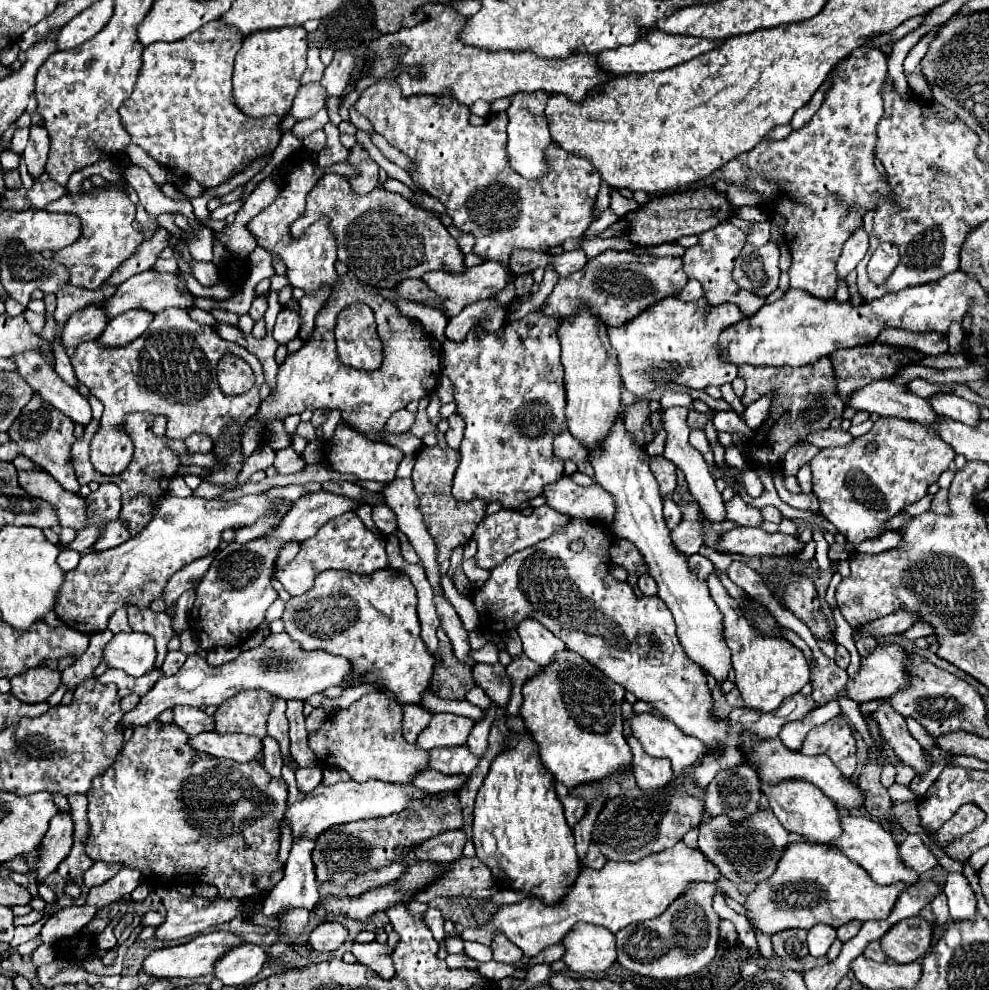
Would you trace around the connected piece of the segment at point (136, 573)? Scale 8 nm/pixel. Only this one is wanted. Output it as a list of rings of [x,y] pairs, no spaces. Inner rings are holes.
[[[263,493],[247,495],[237,501],[199,499],[193,495],[177,499],[165,495],[159,503],[159,511],[141,533],[119,547],[83,555],[79,567],[65,573],[65,581],[55,599],[57,617],[69,627],[93,635],[107,629],[111,615],[119,607],[135,605],[147,609],[151,601],[161,597],[175,571],[219,547],[223,529],[237,529],[255,523],[255,519],[263,517],[273,503],[275,501],[269,501]]]

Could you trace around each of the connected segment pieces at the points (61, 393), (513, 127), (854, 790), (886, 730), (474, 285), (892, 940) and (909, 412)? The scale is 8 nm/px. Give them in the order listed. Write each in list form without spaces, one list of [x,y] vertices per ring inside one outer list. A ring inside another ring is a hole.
[[[23,353],[13,359],[17,363],[19,375],[41,395],[43,401],[57,407],[65,413],[73,423],[87,425],[91,421],[91,405],[89,401],[79,395],[77,389],[67,387],[59,375],[55,375],[53,367],[39,355],[39,353]]]
[[[543,91],[511,97],[511,105],[509,105],[509,113],[507,113],[509,115],[507,153],[509,153],[511,167],[515,167],[515,171],[519,175],[523,175],[525,179],[537,179],[539,175],[547,173],[547,165],[543,163],[543,147],[547,147],[547,143],[551,143],[547,115],[545,115],[547,99],[549,99],[549,95]]]
[[[743,733],[741,739],[743,739],[743,751],[747,751],[747,763],[761,775],[763,781],[779,783],[779,781],[785,781],[785,779],[807,779],[809,783],[817,785],[835,805],[843,805],[845,809],[853,809],[853,807],[863,805],[865,797],[859,791],[859,787],[853,785],[849,779],[843,779],[843,775],[839,775],[837,767],[833,767],[833,763],[825,755],[807,757],[799,751],[789,751],[779,739],[759,741],[759,739],[755,739],[747,733]]]
[[[881,699],[881,707],[873,711],[873,719],[879,723],[881,737],[889,743],[895,755],[905,765],[913,767],[917,775],[925,775],[931,765],[923,755],[923,747],[911,737],[905,719],[895,713],[895,709],[887,703],[887,699]]]
[[[485,261],[483,265],[471,267],[467,273],[463,275],[447,275],[445,271],[429,271],[425,273],[421,279],[439,295],[441,301],[441,309],[447,317],[455,317],[463,307],[479,301],[479,299],[491,299],[495,297],[499,291],[503,291],[509,285],[509,269],[503,263],[497,261]]]
[[[909,917],[893,925],[881,939],[883,953],[895,963],[921,959],[933,941],[933,925],[923,917]]]
[[[875,381],[851,395],[849,405],[859,411],[877,413],[881,417],[899,417],[909,421],[919,421],[923,425],[939,423],[939,415],[933,411],[927,399],[913,395],[907,385],[897,385],[893,381]]]

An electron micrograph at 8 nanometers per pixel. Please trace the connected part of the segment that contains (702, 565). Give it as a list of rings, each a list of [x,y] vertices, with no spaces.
[[[699,553],[693,555],[693,557],[689,557],[689,563],[691,563],[691,569],[695,569],[701,579],[707,579],[709,573],[717,573],[715,567],[713,567],[713,563],[707,561],[707,559],[705,559],[703,555],[699,555]]]

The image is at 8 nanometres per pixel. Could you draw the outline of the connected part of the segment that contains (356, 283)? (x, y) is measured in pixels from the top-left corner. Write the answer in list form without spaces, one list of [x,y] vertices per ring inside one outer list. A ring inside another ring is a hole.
[[[353,273],[337,277],[330,296],[325,302],[327,305],[315,317],[311,337],[297,353],[289,353],[285,363],[279,367],[277,387],[273,395],[261,403],[257,415],[263,419],[263,425],[267,425],[271,419],[285,419],[287,415],[303,413],[305,409],[341,409],[341,417],[347,425],[361,433],[379,435],[383,423],[387,423],[395,411],[429,395],[437,387],[441,377],[441,343],[433,335],[425,333],[419,321],[403,315],[393,301],[387,301],[373,285],[361,281]],[[355,301],[363,301],[375,311],[383,353],[389,355],[389,359],[383,359],[381,367],[375,371],[353,369],[343,365],[337,357],[333,343],[337,312]]]

